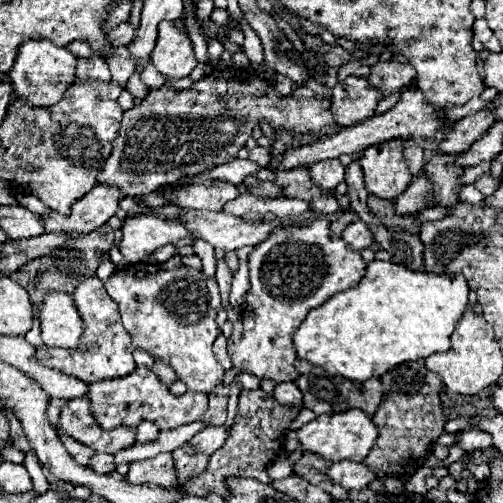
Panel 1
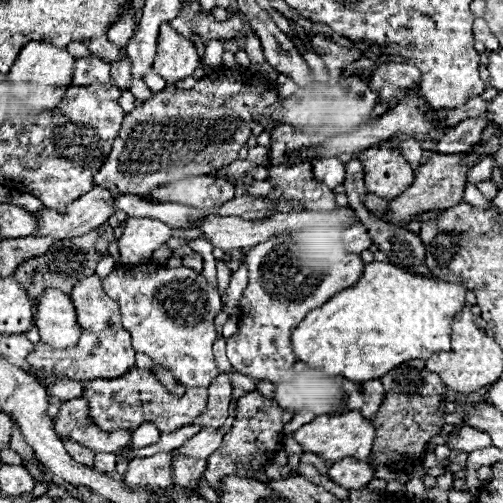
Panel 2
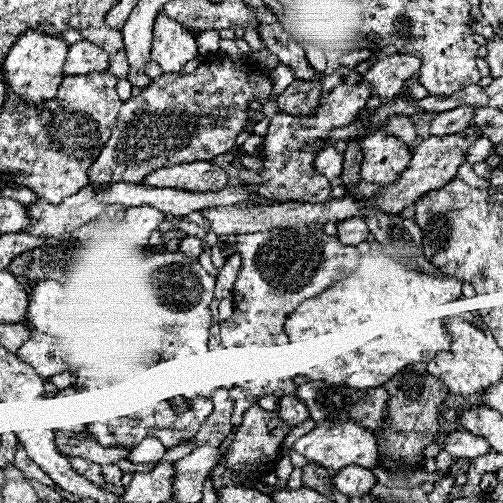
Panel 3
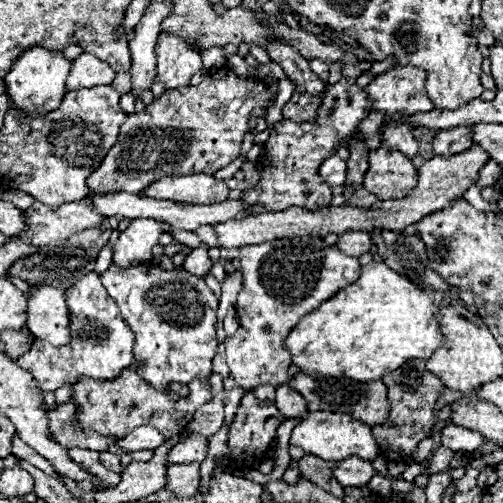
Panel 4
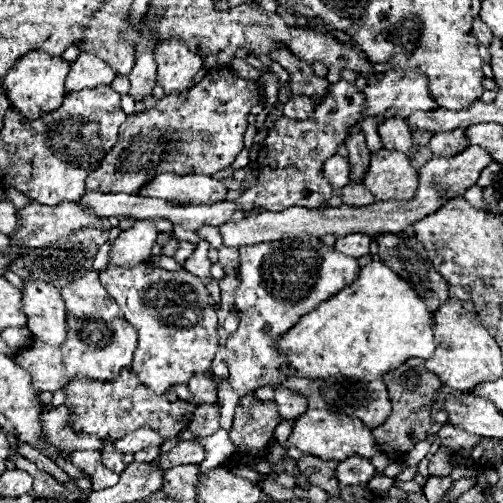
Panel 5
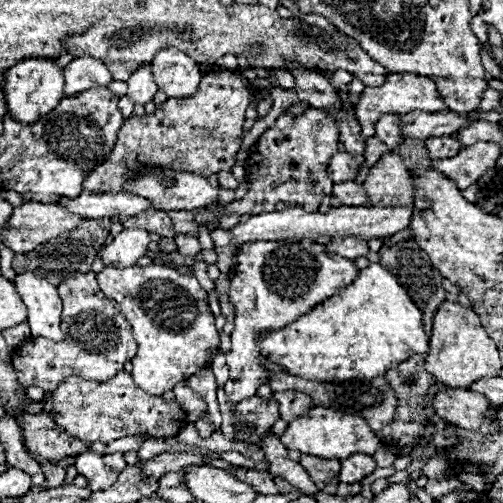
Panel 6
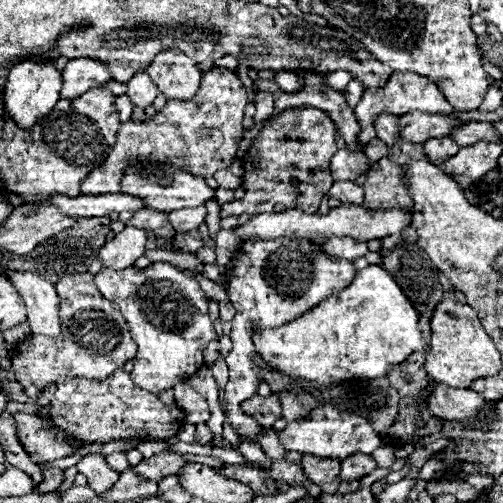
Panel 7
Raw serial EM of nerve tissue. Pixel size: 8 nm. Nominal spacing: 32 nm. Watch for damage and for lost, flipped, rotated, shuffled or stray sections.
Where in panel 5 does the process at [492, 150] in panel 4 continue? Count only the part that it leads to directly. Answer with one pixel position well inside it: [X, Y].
[497, 138]

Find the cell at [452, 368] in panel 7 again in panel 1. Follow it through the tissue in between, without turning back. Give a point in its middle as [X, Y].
[475, 363]

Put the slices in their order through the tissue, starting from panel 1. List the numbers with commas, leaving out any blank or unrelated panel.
1, 2, 3, 4, 5, 6, 7

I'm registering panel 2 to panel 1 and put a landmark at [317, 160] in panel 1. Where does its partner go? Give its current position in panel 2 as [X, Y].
[317, 160]

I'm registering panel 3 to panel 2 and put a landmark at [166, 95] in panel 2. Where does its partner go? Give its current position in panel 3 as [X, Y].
[162, 81]

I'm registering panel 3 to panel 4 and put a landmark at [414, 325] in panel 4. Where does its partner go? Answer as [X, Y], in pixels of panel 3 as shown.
[415, 329]

